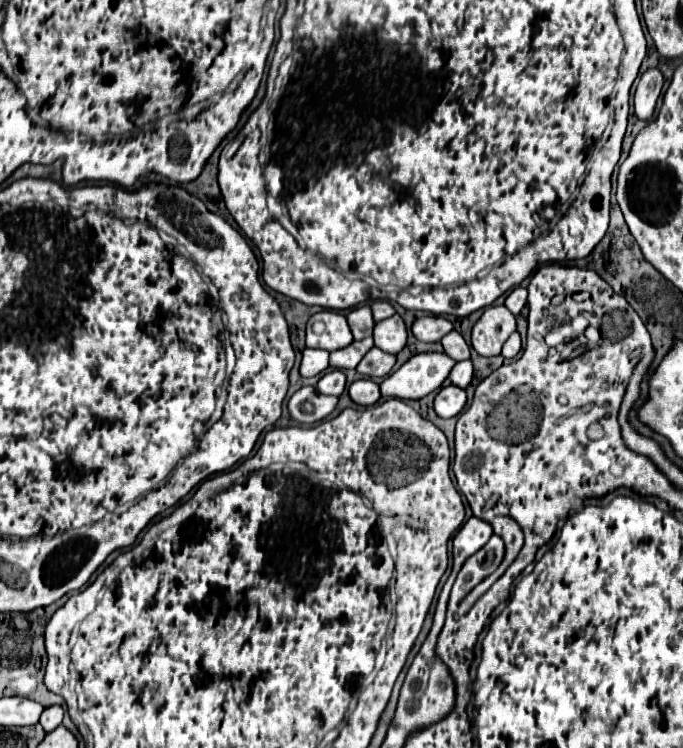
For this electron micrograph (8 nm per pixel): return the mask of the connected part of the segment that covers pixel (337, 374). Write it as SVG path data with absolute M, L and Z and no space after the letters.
M328 370L316 384L316 390L320 394L332 394L332 396L340 396L342 390L346 386L346 376L342 370Z

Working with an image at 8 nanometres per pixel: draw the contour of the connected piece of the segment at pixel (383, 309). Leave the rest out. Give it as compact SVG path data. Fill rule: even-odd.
M376 300L376 302L372 302L370 308L372 308L374 322L380 322L380 320L384 320L384 318L390 318L390 316L396 312L388 300Z

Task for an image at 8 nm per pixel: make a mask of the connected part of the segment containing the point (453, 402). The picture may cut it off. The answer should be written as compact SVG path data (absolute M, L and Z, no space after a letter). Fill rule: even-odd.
M448 384L438 390L434 398L434 412L440 418L452 418L460 414L464 404L466 404L466 392L454 384Z

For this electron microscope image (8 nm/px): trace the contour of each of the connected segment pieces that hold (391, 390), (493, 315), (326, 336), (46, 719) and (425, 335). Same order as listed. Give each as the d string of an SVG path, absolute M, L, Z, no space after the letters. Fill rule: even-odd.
M438 352L414 354L394 374L384 378L380 392L384 398L424 398L442 386L454 364L450 356Z
M488 306L480 320L472 328L472 348L480 356L498 356L502 350L502 344L508 340L508 336L516 330L516 318L506 306Z
M324 310L310 316L308 330L306 330L308 348L322 348L332 352L332 350L346 348L350 342L352 342L352 334L344 314L334 310Z
M48 706L48 708L44 708L44 712L42 712L42 716L40 716L42 728L44 728L46 732L50 732L50 730L54 730L56 726L60 726L60 724L62 724L62 714L64 714L62 706Z
M422 316L412 324L412 334L420 342L438 342L450 330L454 330L452 322L442 316Z

